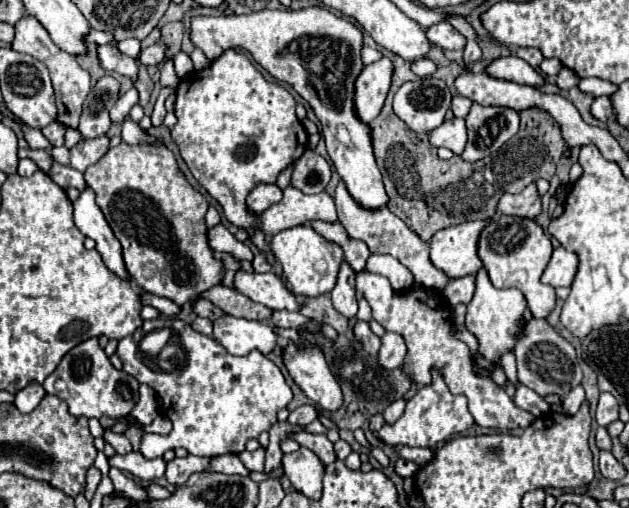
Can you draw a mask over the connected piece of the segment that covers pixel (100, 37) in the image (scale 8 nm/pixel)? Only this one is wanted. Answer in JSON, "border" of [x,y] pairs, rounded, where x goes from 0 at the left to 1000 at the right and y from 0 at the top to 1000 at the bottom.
{"border":[[[146,57],[146,61],[140,65],[140,81],[143,81],[143,85],[156,85],[156,89],[172,89],[172,85],[175,85],[175,89],[184,93],[184,77],[181,77],[175,65],[169,65],[169,61],[149,61],[149,57]]]}

